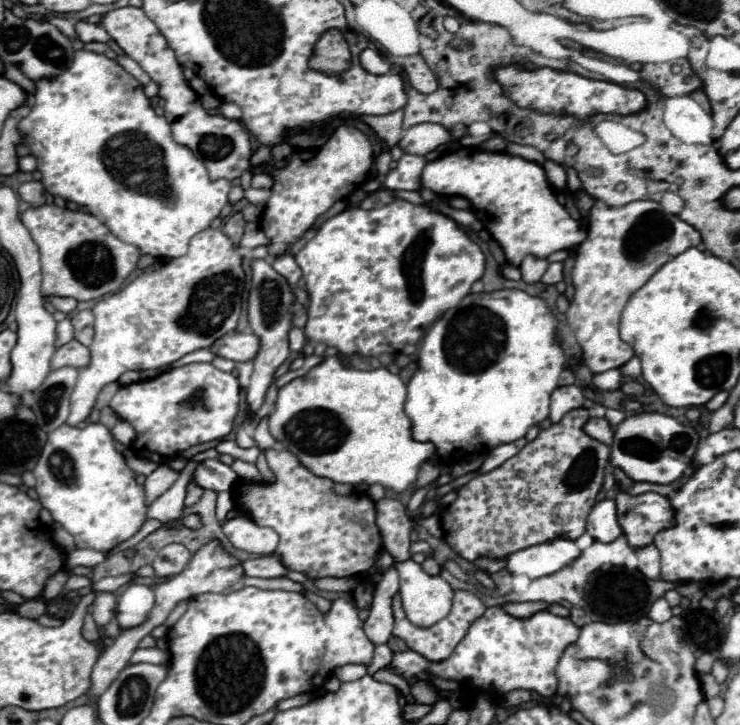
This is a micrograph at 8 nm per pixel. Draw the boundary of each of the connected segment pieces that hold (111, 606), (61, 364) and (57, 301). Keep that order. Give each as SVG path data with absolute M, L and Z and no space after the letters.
M97 592L97 600L93 604L93 620L99 628L107 626L111 618L115 618L115 606L117 606L117 600L115 600L115 594L109 594L109 592Z
M71 340L69 344L61 346L51 360L51 368L85 368L85 364L89 364L89 348L85 348L77 340Z
M47 296L45 298L47 302L51 302L57 310L61 310L61 312L65 312L65 314L69 314L69 312L73 312L75 310L75 306L77 306L77 300L73 300L73 298L61 298L61 296Z

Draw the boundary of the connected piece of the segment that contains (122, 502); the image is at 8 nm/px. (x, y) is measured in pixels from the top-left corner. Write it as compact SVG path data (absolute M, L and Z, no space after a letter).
M63 424L47 436L47 444L39 456L39 462L33 470L37 498L47 508L57 524L61 524L73 538L77 548L91 548L97 552L107 552L119 542L129 540L141 530L147 520L147 502L145 490L137 484L135 472L127 466L125 458L115 450L113 436L103 424L89 424L85 428L73 428Z

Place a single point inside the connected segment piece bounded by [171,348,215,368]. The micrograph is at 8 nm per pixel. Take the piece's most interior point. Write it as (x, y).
(205, 355)

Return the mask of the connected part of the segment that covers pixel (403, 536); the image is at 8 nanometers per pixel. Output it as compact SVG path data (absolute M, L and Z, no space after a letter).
M383 498L375 506L377 506L377 526L381 530L385 550L393 556L395 562L409 560L411 530L417 526L417 522L407 516L407 510L399 500Z

